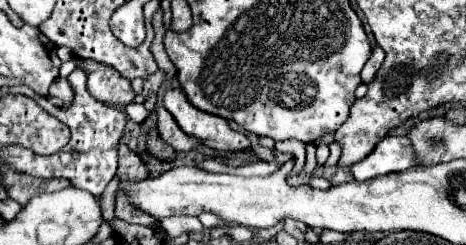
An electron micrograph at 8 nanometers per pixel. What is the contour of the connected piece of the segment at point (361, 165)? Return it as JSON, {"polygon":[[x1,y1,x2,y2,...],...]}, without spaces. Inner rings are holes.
{"polygon":[[385,136,365,160,351,166,351,172,357,182,363,182,363,180,373,180,389,172,403,172,419,164,421,162,417,160,409,138]]}

